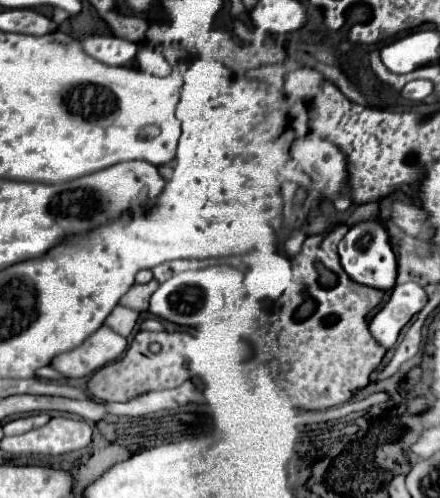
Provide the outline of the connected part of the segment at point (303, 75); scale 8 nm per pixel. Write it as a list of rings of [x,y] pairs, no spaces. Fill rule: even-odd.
[[[301,67],[287,75],[285,91],[299,99],[313,99],[319,93],[321,81],[323,81],[321,73],[317,73],[315,69],[309,69],[309,67]]]

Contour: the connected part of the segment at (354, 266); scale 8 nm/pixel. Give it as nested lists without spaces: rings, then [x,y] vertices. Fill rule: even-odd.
[[[365,221],[365,223],[357,223],[355,227],[351,227],[349,233],[345,235],[345,239],[339,243],[339,257],[341,257],[341,265],[343,265],[345,273],[355,283],[375,287],[381,291],[389,291],[395,285],[397,261],[391,251],[391,245],[389,245],[389,235],[381,223]]]

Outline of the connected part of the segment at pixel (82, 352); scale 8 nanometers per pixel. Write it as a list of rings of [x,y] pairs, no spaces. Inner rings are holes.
[[[103,325],[99,331],[95,331],[89,339],[85,339],[79,347],[73,351],[57,355],[51,365],[61,371],[69,379],[79,379],[95,373],[103,365],[115,361],[125,351],[127,341],[125,337],[111,331],[107,325]]]

